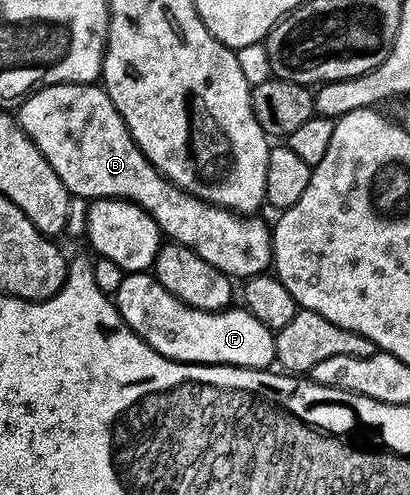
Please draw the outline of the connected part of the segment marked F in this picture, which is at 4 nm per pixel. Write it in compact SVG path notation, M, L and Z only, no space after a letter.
M148 273L125 274L114 302L124 324L158 354L175 363L246 367L250 371L267 371L276 363L275 334L247 309L229 309L223 313L199 311L166 293L159 281Z

